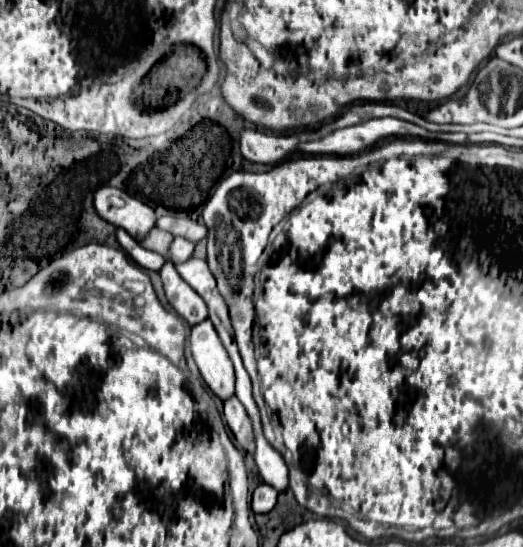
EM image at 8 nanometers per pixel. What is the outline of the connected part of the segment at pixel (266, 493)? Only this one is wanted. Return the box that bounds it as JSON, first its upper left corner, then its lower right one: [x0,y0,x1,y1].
[252,484,278,514]

